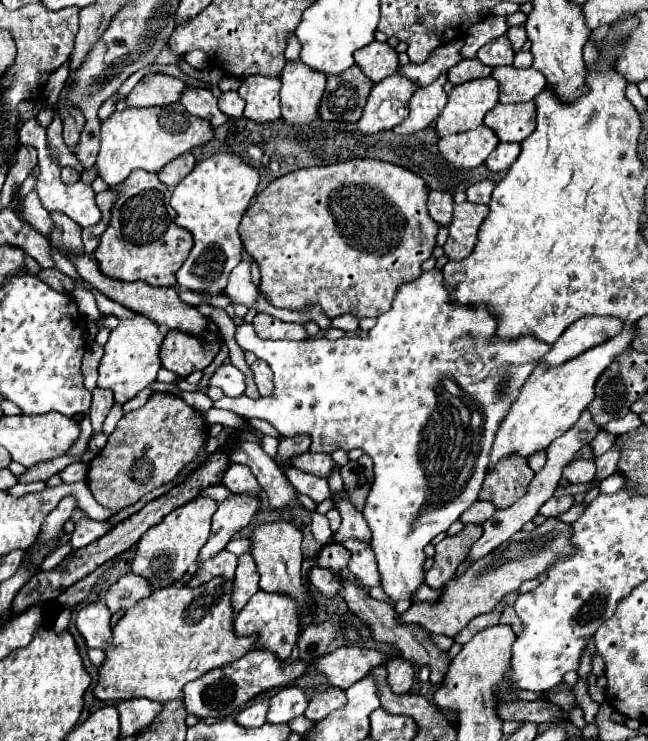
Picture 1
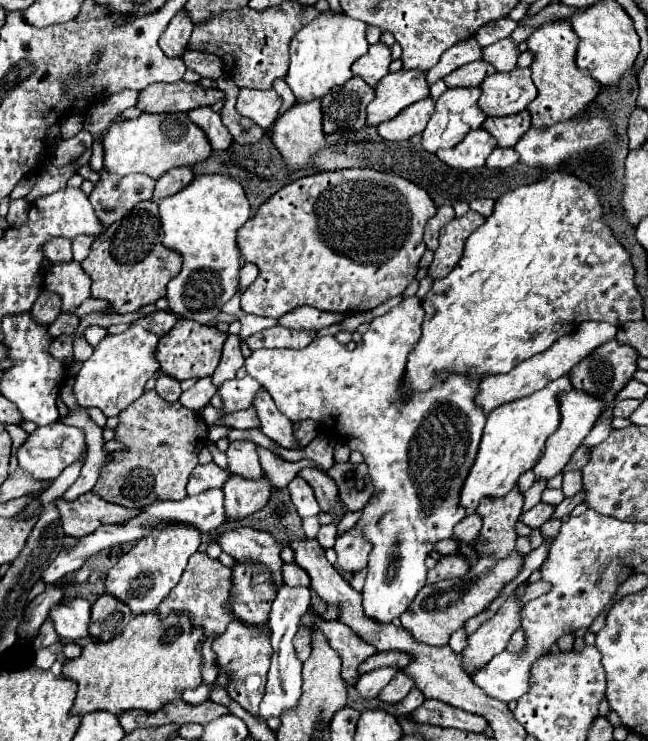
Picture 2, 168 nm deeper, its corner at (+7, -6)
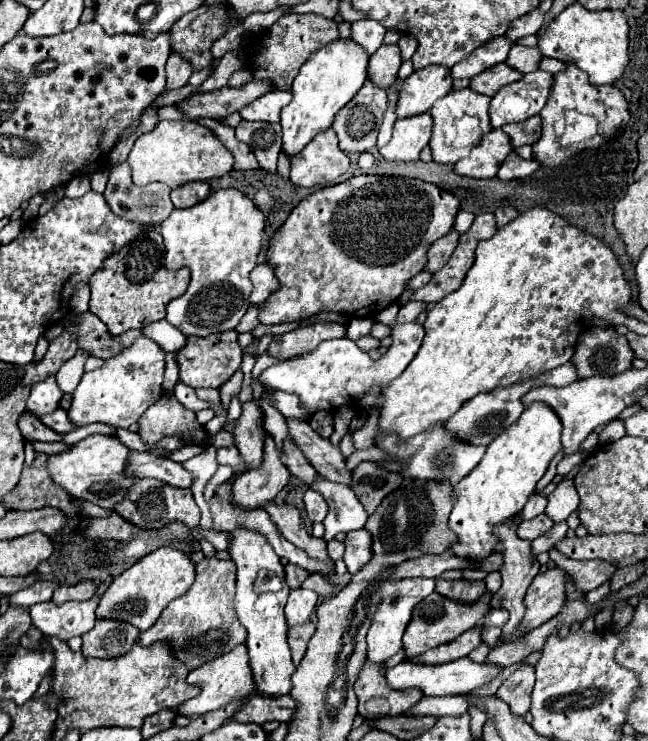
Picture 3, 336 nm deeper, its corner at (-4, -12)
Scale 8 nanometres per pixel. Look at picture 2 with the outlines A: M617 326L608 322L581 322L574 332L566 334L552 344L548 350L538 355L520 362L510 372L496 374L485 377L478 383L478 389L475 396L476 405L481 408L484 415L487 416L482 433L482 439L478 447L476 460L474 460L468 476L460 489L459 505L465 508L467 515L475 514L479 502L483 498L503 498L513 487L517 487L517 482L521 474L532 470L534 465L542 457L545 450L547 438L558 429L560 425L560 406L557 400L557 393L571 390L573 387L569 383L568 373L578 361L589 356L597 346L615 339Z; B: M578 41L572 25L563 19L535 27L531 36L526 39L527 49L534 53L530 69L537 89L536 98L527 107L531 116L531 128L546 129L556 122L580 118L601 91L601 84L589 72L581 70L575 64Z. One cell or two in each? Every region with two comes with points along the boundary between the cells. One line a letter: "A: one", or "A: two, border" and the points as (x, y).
A: two, border (567, 373), (548, 381), (539, 389), (523, 397), (499, 405), (487, 417)
B: one

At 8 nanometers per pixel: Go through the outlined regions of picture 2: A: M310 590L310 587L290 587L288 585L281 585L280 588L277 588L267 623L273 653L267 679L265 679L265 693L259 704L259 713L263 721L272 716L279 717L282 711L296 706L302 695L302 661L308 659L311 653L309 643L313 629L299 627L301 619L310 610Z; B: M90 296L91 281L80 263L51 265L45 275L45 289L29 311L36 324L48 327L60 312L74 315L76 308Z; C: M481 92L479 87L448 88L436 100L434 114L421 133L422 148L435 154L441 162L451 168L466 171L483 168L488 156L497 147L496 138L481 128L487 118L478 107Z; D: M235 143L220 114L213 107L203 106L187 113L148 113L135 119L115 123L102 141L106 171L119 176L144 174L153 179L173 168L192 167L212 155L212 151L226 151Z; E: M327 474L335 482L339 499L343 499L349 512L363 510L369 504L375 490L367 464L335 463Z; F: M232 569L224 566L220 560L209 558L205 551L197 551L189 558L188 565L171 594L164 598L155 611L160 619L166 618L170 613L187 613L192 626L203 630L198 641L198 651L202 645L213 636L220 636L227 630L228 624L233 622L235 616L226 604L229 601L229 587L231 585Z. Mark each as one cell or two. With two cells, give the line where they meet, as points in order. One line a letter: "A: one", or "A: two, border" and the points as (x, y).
A: two, border (299, 628), (292, 638), (292, 646), (295, 655), (301, 661)
B: two, border (45, 289), (54, 291), (60, 297), (60, 311)
C: two, border (480, 128), (478, 127), (470, 131), (456, 145), (438, 149), (434, 153)
D: two, border (187, 112), (189, 118), (206, 136), (213, 150)
E: one
F: one

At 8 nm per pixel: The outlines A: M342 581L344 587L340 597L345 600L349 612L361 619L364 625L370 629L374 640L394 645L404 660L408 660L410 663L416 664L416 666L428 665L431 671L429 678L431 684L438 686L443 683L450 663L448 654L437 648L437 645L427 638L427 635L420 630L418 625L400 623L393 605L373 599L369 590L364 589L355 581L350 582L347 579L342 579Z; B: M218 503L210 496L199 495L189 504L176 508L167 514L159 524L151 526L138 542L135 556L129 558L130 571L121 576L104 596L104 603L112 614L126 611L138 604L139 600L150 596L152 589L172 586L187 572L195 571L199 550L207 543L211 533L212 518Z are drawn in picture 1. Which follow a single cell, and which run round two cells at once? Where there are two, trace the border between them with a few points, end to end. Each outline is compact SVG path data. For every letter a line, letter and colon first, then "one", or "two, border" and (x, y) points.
A: one
B: two, border (130, 571), (142, 575), (152, 588)

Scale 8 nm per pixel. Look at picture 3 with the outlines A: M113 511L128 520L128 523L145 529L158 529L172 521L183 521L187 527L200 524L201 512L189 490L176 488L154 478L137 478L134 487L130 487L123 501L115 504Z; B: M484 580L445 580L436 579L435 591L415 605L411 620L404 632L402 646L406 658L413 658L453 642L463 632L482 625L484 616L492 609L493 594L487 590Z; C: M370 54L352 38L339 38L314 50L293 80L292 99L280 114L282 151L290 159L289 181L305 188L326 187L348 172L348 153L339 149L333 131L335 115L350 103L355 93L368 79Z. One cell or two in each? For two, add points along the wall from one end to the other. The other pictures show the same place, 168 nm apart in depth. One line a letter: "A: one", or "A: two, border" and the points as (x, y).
A: one
B: two, border (486, 589), (473, 602), (460, 602), (435, 591)
C: two, border (331, 127), (320, 130), (301, 151), (291, 158)

